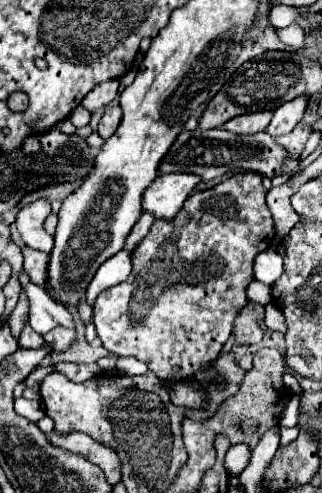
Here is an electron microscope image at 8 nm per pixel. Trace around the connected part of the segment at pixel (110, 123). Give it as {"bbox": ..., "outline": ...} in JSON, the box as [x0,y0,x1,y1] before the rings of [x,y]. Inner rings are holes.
{"bbox":[98,105,122,139],"outline":[[[118,105],[106,107],[106,111],[104,111],[102,119],[100,119],[100,125],[98,125],[98,135],[100,135],[102,139],[112,137],[112,133],[118,129],[120,121],[122,121],[122,111],[120,111],[120,107],[118,107]]]}

